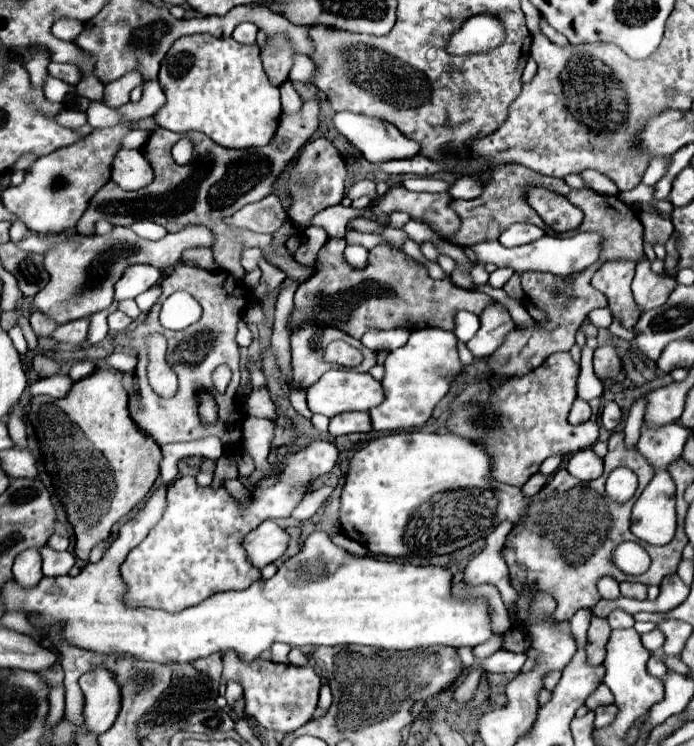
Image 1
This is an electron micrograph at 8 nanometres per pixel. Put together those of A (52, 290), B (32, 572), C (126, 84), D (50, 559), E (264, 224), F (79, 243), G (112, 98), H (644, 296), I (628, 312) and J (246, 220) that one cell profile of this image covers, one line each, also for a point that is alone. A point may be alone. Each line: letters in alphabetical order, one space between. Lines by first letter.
A F
B
C G
D
E J
H
I

